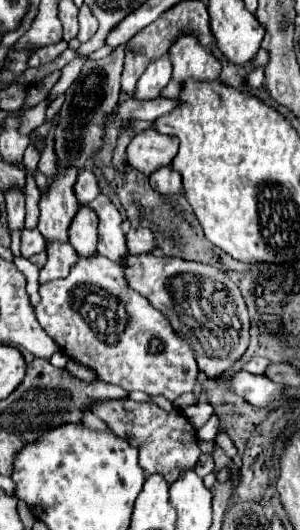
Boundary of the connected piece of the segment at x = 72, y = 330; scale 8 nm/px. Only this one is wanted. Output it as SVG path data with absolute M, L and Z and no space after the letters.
M98 252L92 258L80 258L68 278L52 280L40 286L40 304L36 306L36 318L46 334L74 360L92 368L98 380L122 386L124 390L140 390L152 396L166 396L170 402L176 400L184 392L192 392L198 366L194 360L194 352L184 342L184 338L176 336L168 318L158 312L142 294L132 290L124 280L124 270L116 266L116 262L100 256Z

